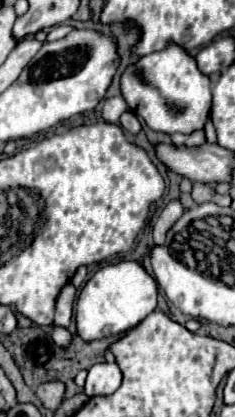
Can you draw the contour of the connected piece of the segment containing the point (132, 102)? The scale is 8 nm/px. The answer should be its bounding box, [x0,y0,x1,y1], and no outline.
[119,43,213,135]

